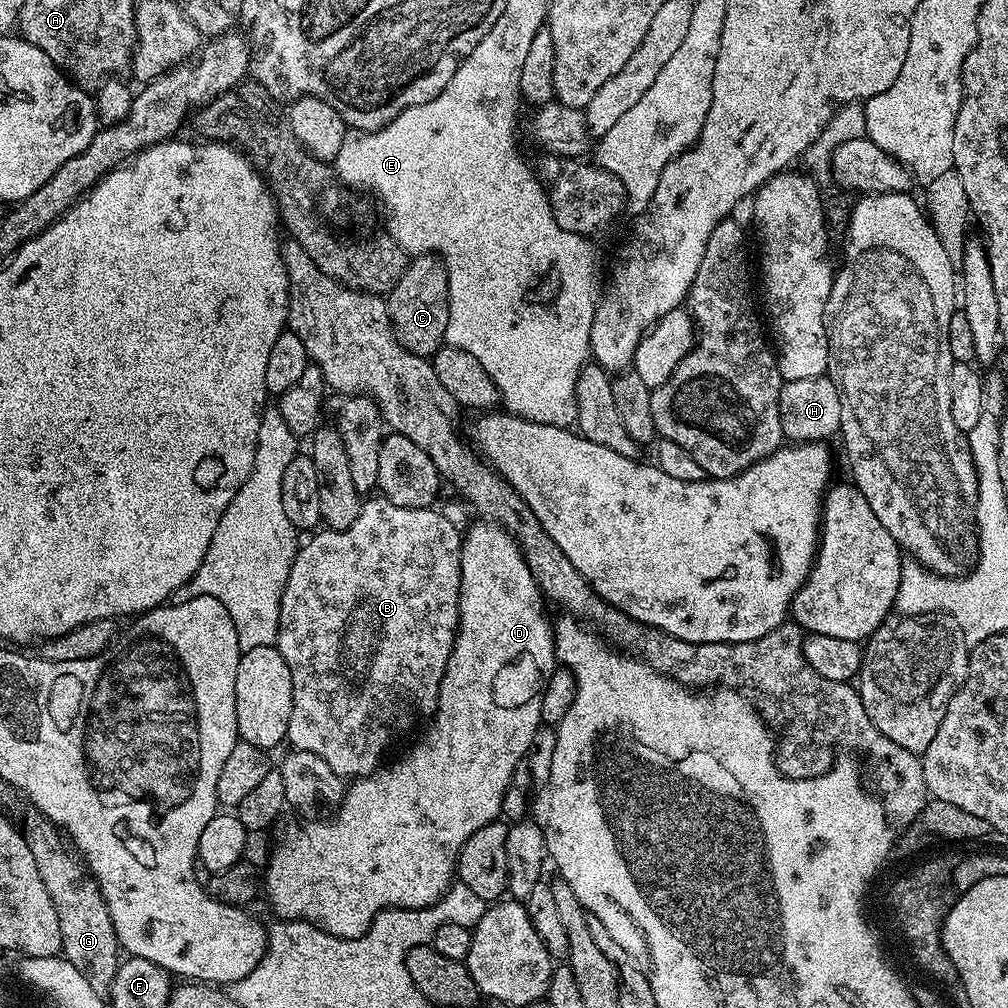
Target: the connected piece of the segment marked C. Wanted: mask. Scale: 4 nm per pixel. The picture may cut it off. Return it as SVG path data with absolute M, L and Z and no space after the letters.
M435 254L411 257L408 268L398 278L392 291L387 293L386 303L392 329L400 345L416 356L435 356L445 343L446 322L450 314L448 271L443 260Z

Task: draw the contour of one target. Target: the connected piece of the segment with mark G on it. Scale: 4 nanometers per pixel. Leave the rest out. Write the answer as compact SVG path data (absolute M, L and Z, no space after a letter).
M27 805L22 812L22 820L18 822L23 834L23 841L34 857L38 867L42 886L46 886L46 894L50 894L50 902L54 902L54 914L58 914L58 930L62 930L62 955L65 960L78 970L101 994L107 993L114 982L114 974L122 959L122 949L114 934L114 922L110 918L110 910L102 898L100 889L96 887L91 875L64 850L61 833L55 824L51 824L40 810Z

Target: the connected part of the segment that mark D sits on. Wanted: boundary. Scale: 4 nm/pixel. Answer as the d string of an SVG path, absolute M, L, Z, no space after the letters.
M476 522L463 533L460 546L460 628L456 631L456 641L450 654L450 662L446 666L446 674L442 678L442 686L438 694L436 710L427 725L428 733L409 750L408 756L396 760L393 764L385 763L377 767L369 776L353 779L339 801L336 813L329 820L308 820L305 824L288 824L284 833L276 840L272 848L272 857L268 860L268 869L262 872L262 892L268 895L268 904L281 920L305 920L307 924L316 924L331 936L343 940L353 940L365 936L368 927L374 922L378 913L388 908L428 908L444 897L444 893L452 887L458 872L458 861L462 846L474 834L474 830L482 830L482 826L491 824L501 815L500 807L506 794L506 786L512 776L517 775L522 761L530 750L530 742L534 742L534 734L542 726L540 711L542 710L542 694L550 682L553 672L558 667L556 659L556 637L553 625L548 624L548 616L544 613L545 597L530 566L524 557L520 544L500 524L495 522Z

